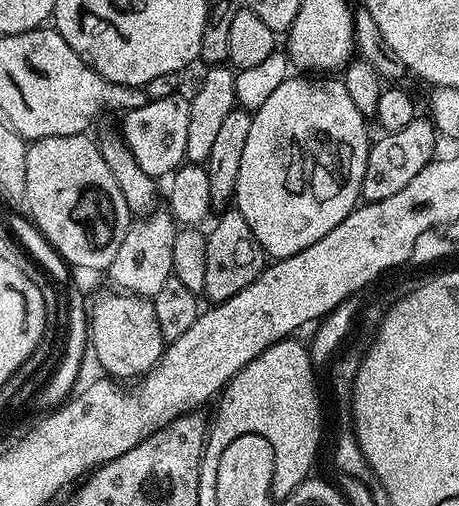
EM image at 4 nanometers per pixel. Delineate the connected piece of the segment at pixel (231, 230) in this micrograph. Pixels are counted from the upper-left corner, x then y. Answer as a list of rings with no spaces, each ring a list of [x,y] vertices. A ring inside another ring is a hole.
[[[235,207],[229,208],[229,213],[222,214],[216,226],[207,230],[206,236],[206,283],[203,296],[209,297],[212,303],[225,301],[254,283],[254,279],[265,267],[266,254],[254,231],[250,231],[250,223],[242,219]]]

